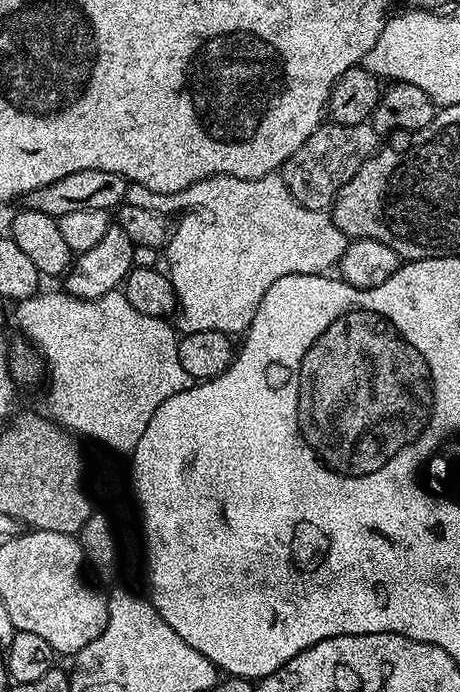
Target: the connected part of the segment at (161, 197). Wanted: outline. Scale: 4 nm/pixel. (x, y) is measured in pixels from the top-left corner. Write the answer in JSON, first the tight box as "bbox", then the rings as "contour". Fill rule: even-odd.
{"bbox":[126,173,349,334],"contour":[[[281,173],[264,175],[258,179],[234,178],[230,175],[212,175],[199,180],[186,190],[174,194],[151,192],[146,186],[129,183],[126,202],[130,206],[149,208],[163,216],[184,210],[204,210],[214,217],[211,220],[181,220],[177,230],[169,235],[164,247],[168,262],[166,274],[174,286],[178,316],[180,312],[181,333],[226,332],[229,334],[247,333],[254,322],[254,314],[266,298],[266,290],[278,278],[292,273],[323,275],[335,269],[342,254],[348,249],[349,237],[338,230],[327,211],[314,211],[302,206],[289,192]]]}

